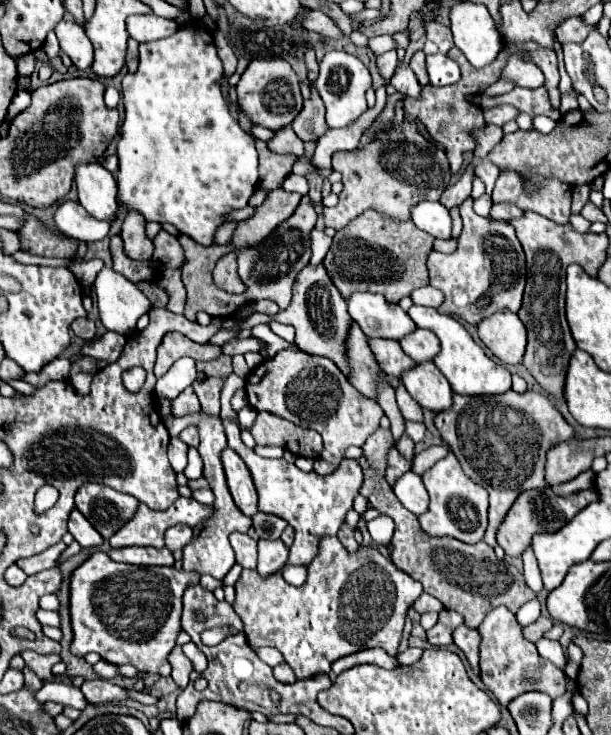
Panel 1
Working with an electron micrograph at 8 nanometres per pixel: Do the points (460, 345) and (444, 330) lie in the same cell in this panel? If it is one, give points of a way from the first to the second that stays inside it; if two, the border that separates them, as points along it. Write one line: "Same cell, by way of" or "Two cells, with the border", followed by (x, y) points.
Same cell, by way of (454, 337)

